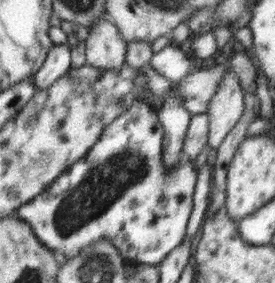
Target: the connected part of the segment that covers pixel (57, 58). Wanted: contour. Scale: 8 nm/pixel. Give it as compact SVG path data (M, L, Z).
M67 43L53 46L42 68L34 76L38 86L36 95L46 91L72 69L72 50L72 46Z

